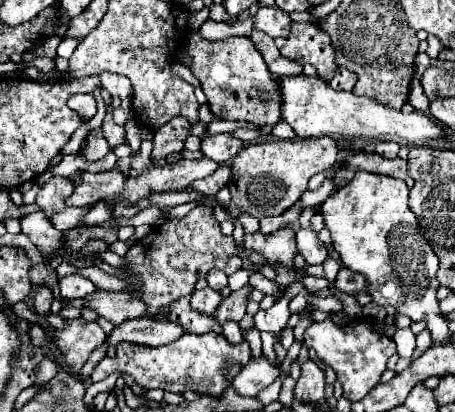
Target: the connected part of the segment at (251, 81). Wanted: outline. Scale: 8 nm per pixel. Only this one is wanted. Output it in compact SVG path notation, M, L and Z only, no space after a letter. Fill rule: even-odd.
M192 30L188 35L186 50L193 59L191 71L199 79L201 89L207 95L207 105L215 117L249 121L255 125L275 125L281 121L281 91L249 37L209 41L198 30Z

